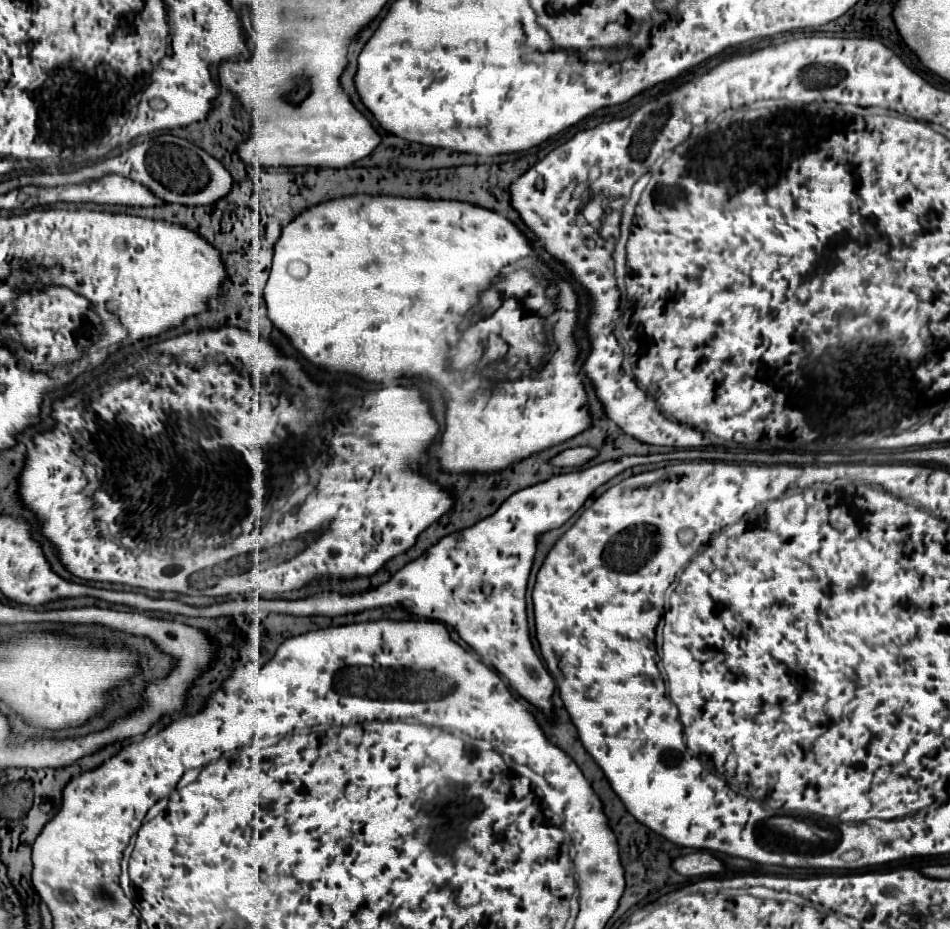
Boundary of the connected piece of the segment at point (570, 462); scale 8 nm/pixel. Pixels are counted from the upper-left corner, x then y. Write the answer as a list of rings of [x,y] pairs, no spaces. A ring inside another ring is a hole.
[[[576,447],[576,449],[566,449],[566,451],[558,453],[550,461],[550,465],[560,467],[560,469],[564,469],[564,467],[580,467],[580,465],[588,463],[592,457],[596,457],[596,449],[592,449],[592,447]]]

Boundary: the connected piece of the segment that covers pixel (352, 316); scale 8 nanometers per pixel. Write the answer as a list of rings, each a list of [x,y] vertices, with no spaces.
[[[352,195],[346,199],[336,199],[336,201],[320,203],[318,207],[310,207],[302,215],[298,215],[288,227],[284,227],[274,249],[274,265],[270,269],[270,279],[266,285],[268,317],[280,331],[284,331],[290,337],[292,345],[305,360],[318,365],[319,369],[330,374],[354,373],[366,381],[388,383],[398,377],[430,377],[430,375],[450,373],[452,369],[448,363],[448,351],[458,341],[458,327],[462,319],[466,319],[466,315],[474,309],[474,303],[478,303],[478,291],[482,291],[482,287],[486,287],[490,279],[498,279],[498,275],[502,275],[500,271],[518,259],[523,260],[518,261],[513,268],[509,268],[507,274],[520,268],[532,267],[534,270],[538,268],[535,257],[528,257],[528,253],[530,253],[530,241],[506,217],[470,203],[404,199],[404,197],[386,197],[386,195]]]

